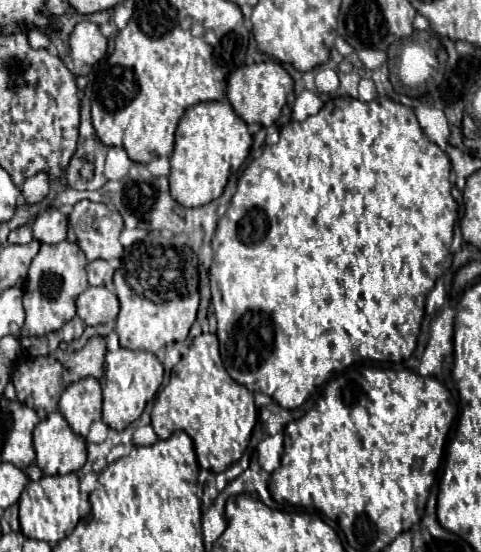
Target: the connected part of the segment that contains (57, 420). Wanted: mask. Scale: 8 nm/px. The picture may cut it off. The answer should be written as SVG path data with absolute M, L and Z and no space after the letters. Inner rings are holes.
M52 412L34 428L34 450L36 450L36 464L46 476L78 472L86 462L86 440L70 430L68 422L60 412Z

